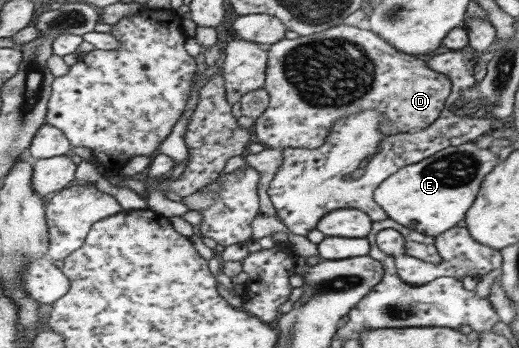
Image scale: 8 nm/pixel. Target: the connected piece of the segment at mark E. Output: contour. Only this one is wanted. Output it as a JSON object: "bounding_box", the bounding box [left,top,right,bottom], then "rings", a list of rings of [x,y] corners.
{"bounding_box":[374,141,500,238],"rings":[[[475,141],[450,146],[390,176],[375,191],[374,199],[394,221],[436,238],[463,224],[480,193],[482,181],[500,162],[496,149],[482,149]]]}

